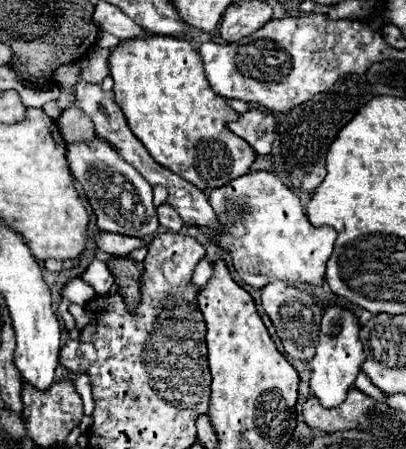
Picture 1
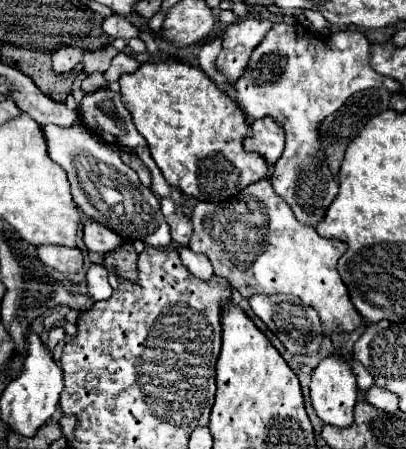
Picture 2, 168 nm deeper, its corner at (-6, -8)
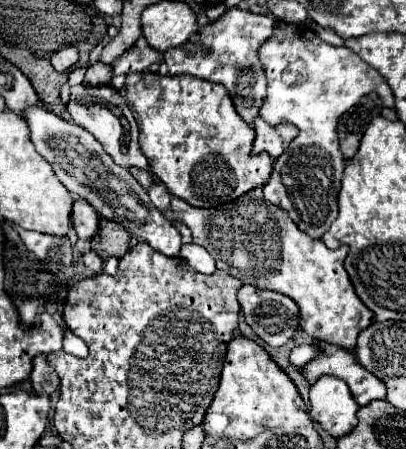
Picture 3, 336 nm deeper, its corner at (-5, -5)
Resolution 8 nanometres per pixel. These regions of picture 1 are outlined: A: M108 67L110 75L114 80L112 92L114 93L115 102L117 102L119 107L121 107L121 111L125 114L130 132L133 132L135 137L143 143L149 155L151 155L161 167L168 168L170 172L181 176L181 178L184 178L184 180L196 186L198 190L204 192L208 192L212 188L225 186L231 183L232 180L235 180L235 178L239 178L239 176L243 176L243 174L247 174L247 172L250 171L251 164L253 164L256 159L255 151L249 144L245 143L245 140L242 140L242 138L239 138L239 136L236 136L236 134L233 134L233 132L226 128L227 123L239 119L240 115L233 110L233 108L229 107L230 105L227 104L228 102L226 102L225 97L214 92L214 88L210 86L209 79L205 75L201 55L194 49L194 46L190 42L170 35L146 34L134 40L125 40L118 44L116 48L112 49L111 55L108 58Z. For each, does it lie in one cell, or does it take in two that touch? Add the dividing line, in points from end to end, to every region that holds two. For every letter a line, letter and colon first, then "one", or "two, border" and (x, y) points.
A: one

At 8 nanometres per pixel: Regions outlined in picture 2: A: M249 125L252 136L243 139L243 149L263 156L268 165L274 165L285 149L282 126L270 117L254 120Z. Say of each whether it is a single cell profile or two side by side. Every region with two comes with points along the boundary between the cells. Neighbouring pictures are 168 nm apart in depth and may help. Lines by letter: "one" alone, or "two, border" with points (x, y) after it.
A: one

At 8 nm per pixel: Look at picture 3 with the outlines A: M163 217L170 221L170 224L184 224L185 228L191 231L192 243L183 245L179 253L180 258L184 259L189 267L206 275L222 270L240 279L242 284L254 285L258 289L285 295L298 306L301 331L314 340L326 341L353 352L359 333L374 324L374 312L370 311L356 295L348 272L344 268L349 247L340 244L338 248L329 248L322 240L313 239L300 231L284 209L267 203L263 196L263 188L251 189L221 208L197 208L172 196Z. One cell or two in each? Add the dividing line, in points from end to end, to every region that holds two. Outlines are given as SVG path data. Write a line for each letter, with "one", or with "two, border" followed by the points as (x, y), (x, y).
A: two, border (192, 242), (199, 244), (211, 256), (217, 269)

